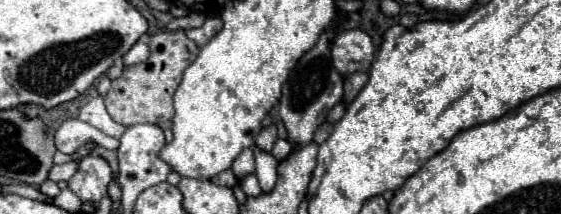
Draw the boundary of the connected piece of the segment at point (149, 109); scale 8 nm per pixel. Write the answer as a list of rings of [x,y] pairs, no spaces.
[[[183,30],[175,32],[159,32],[147,38],[151,56],[147,62],[125,68],[123,74],[111,82],[111,90],[105,98],[105,108],[109,116],[123,126],[133,126],[141,122],[159,124],[173,118],[173,92],[177,90],[183,70],[195,62],[199,54],[199,46],[185,36]]]

